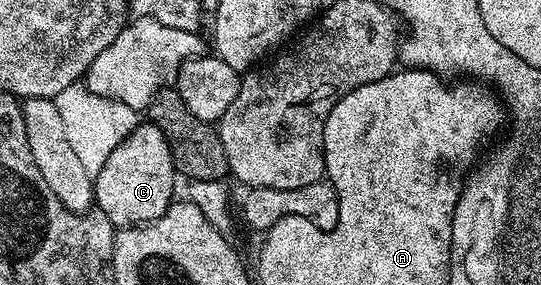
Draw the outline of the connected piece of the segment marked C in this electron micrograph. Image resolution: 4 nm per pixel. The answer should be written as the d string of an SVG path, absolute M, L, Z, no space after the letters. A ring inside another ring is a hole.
M140 123L129 137L114 147L114 151L110 151L106 167L98 171L94 179L94 205L104 212L114 227L144 225L168 210L174 200L172 192L176 189L176 181L178 174L162 131L157 125Z

